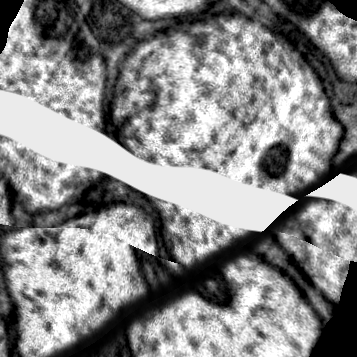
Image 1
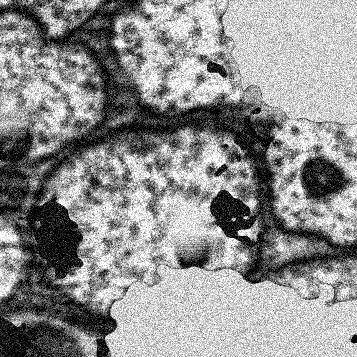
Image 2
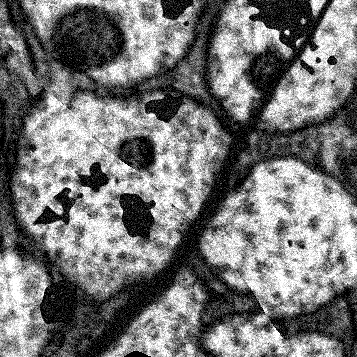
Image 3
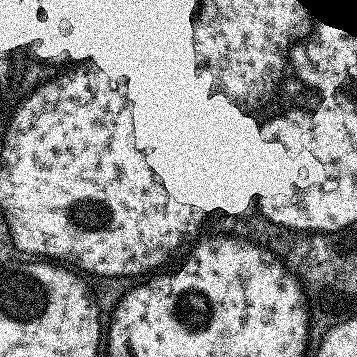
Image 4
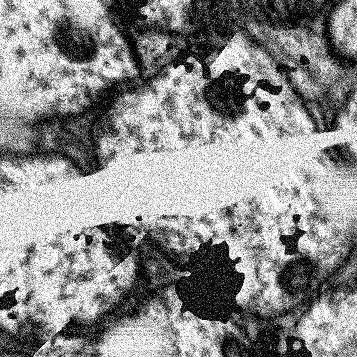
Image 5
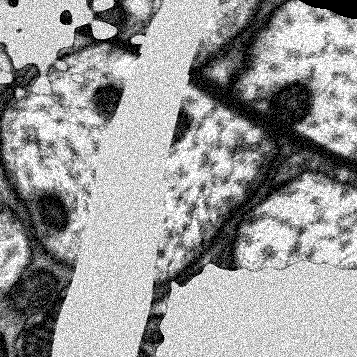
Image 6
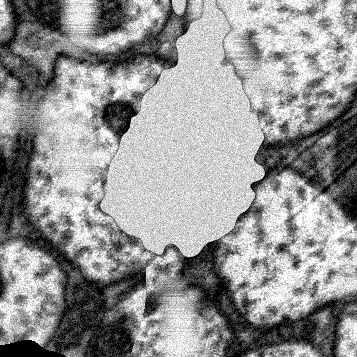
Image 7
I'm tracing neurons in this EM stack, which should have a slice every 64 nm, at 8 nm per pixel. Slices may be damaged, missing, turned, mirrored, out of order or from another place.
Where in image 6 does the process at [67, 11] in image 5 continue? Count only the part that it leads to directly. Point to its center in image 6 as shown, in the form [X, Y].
[329, 96]

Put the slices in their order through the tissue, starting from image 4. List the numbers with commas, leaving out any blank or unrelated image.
4, 3, 7, 1, 2, 6, 5

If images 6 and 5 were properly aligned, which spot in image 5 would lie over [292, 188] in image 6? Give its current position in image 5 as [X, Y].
[73, 170]

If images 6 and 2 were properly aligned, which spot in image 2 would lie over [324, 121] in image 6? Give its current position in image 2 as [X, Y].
[326, 137]

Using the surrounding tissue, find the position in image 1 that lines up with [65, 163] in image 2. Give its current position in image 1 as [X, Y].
[115, 89]

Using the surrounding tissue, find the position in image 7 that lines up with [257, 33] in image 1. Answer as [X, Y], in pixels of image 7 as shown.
[37, 195]

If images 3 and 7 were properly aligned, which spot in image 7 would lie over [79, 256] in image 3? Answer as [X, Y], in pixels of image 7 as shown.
[83, 244]

